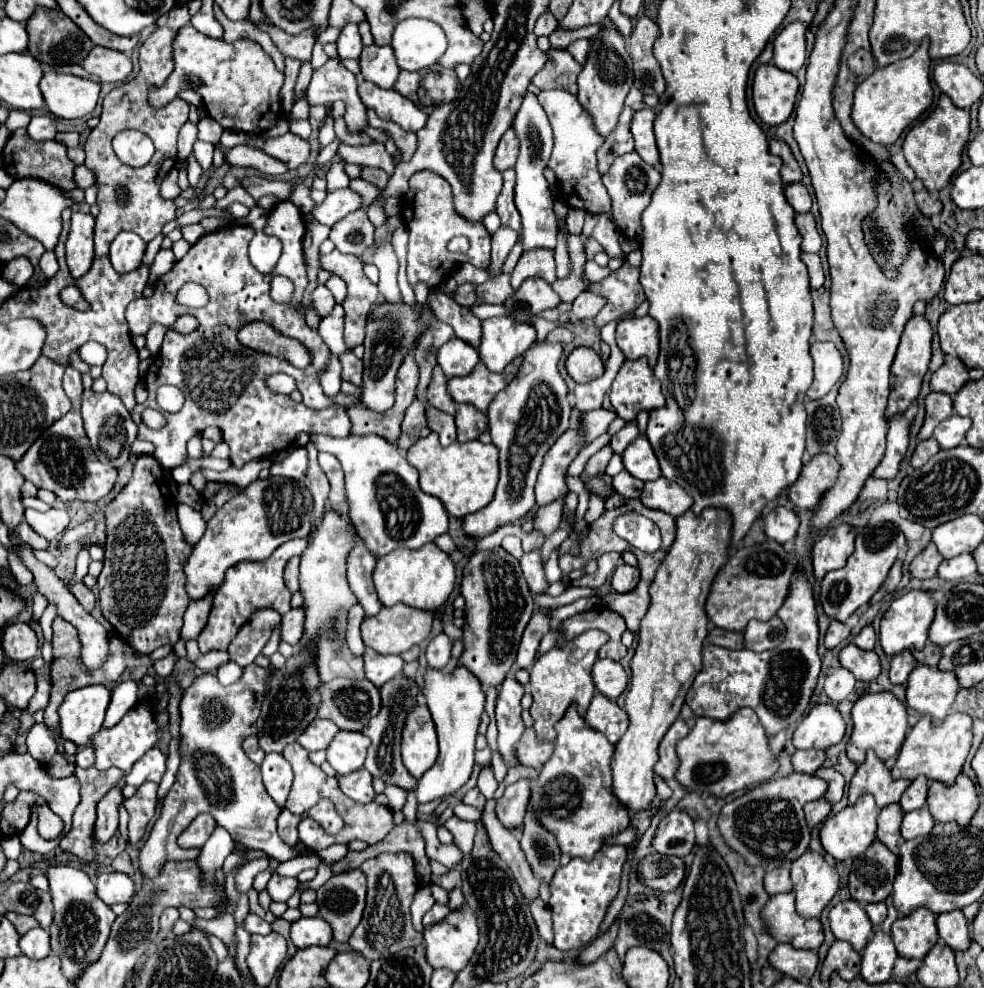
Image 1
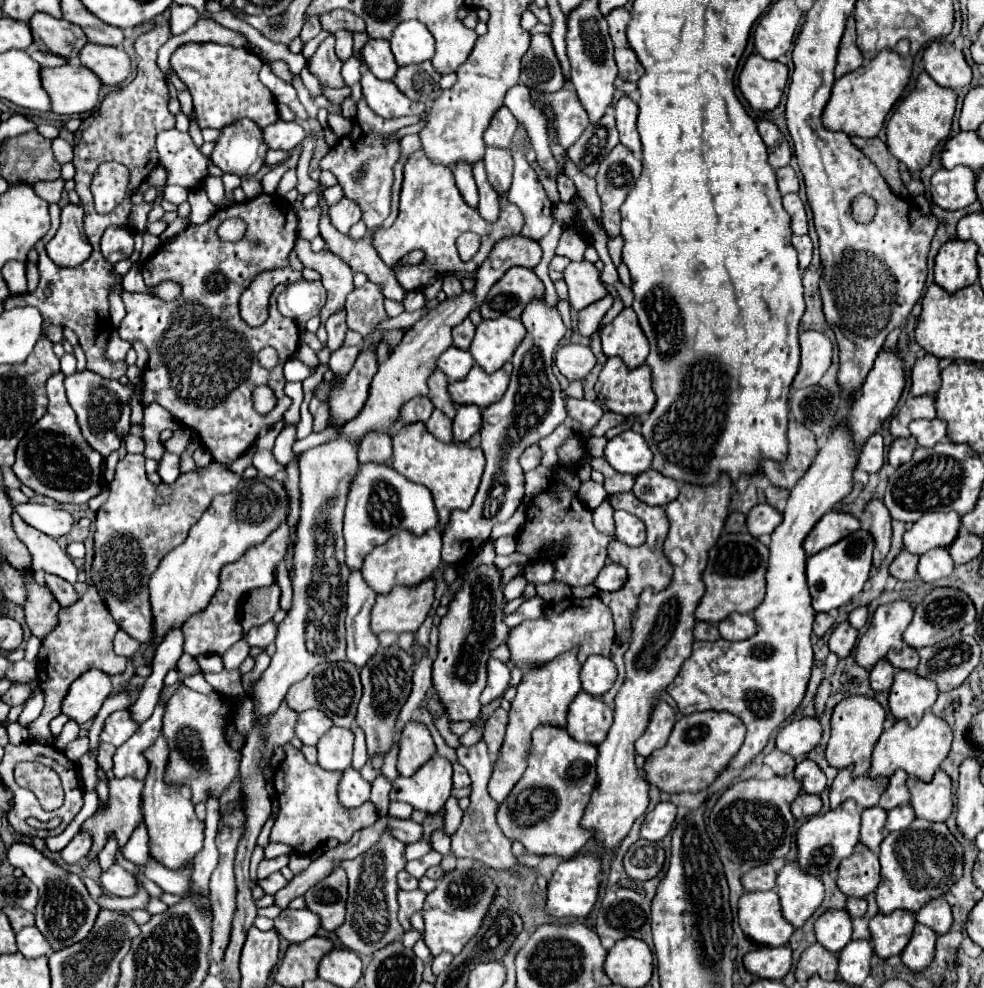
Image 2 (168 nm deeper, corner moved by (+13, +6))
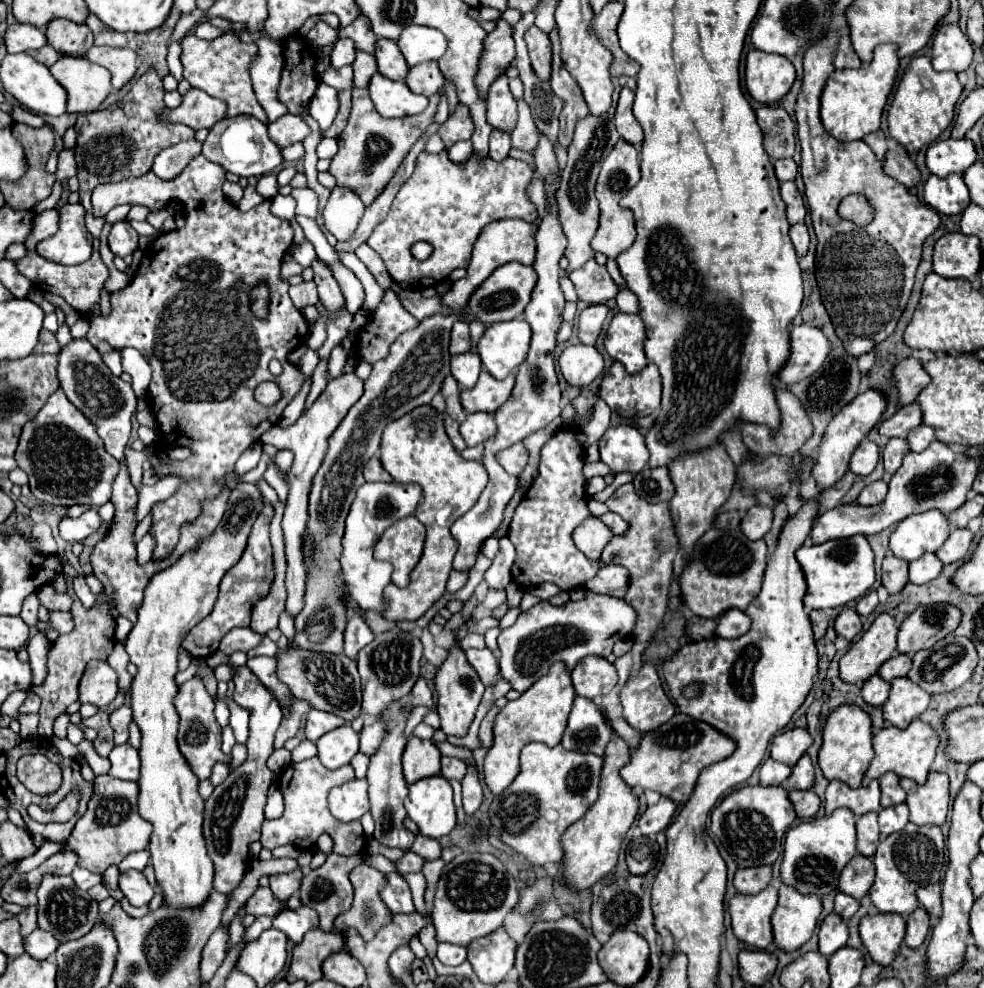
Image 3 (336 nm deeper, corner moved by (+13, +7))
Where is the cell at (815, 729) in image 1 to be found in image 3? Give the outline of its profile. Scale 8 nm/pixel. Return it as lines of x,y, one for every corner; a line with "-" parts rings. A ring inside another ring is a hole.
802,727
786,729
774,737
770,747
770,757
794,767
798,759
808,751
810,745
812,745
812,737
808,729
802,729

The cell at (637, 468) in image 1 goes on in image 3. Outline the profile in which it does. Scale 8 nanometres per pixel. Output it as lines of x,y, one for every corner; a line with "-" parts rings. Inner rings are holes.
614,425
600,439
600,459
616,473
640,473
648,465
644,435
632,425

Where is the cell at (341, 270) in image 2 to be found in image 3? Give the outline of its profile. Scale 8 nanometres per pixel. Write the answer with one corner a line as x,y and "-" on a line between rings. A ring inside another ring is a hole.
320,316
313,327
310,328
308,337
306,338
306,345
313,349
318,350
327,338
326,332
327,320

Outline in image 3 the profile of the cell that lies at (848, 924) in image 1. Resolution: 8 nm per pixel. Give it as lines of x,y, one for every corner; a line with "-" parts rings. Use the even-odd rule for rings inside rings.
830,913
828,917
824,917
824,921
820,923
820,953
824,957
830,957
834,951
842,949
848,941
848,925
844,919
840,919
840,915

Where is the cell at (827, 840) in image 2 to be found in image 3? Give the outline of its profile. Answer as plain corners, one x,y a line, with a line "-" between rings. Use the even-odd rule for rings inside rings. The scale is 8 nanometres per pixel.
848,807
836,809
832,815
804,821
786,833
784,861
780,867
782,881
800,893
824,897
838,889
838,877
856,851
856,817

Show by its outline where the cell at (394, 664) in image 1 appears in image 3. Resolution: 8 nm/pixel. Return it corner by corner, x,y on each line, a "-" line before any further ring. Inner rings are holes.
356,607
346,625
346,633
344,633
344,655
348,655
350,659
358,657
358,651
362,647
366,647
368,643
374,641
374,633
372,629
366,625
364,621
364,609

